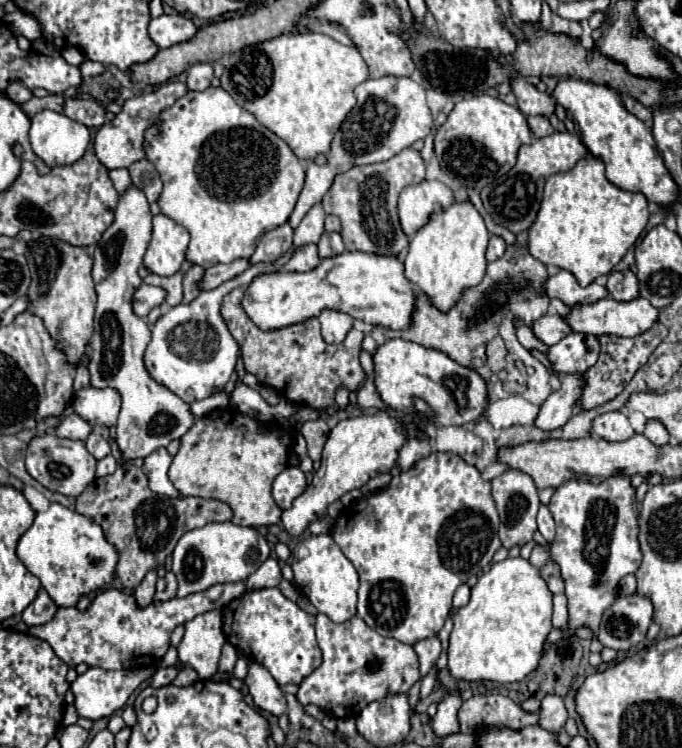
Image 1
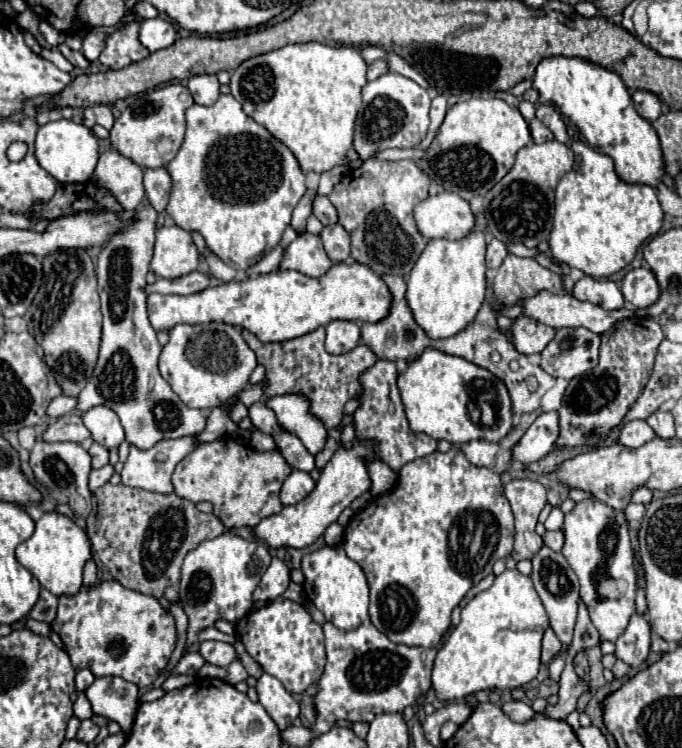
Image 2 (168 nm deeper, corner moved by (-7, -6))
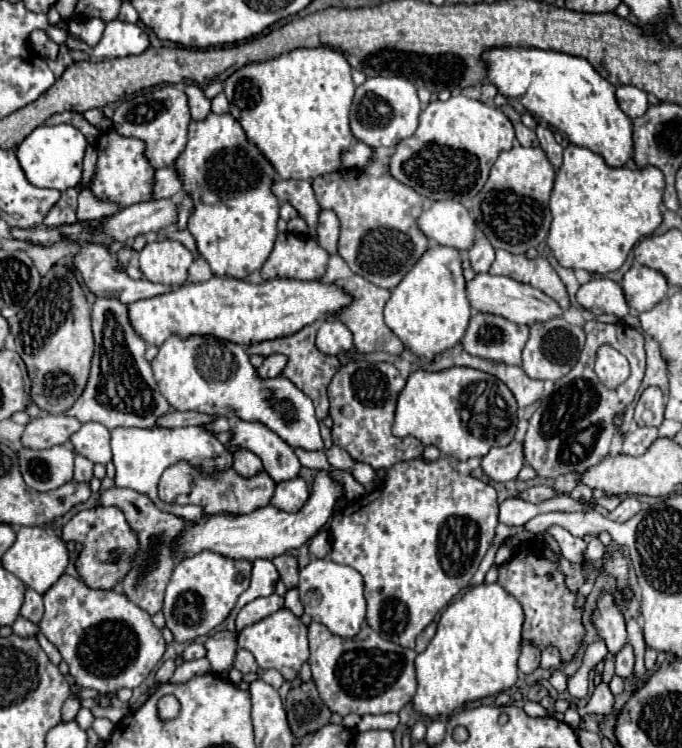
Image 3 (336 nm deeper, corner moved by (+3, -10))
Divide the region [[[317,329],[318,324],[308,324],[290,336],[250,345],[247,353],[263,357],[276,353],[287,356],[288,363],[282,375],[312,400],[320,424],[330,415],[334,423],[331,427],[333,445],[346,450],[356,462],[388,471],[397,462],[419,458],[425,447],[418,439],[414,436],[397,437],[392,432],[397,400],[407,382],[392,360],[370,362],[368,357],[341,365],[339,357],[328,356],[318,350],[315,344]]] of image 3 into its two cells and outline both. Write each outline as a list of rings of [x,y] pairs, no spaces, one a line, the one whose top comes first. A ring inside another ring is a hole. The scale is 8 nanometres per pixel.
[[[312,323],[308,326],[304,326],[302,330],[290,334],[290,336],[284,336],[282,338],[274,338],[274,340],[264,340],[259,344],[250,345],[247,348],[249,355],[259,354],[263,357],[270,356],[270,354],[284,354],[288,358],[285,370],[282,375],[287,376],[310,400],[313,402],[315,409],[316,419],[319,423],[323,423],[323,420],[329,415],[329,398],[327,396],[327,387],[330,384],[331,378],[333,378],[338,368],[341,366],[339,357],[328,356],[318,350],[315,344],[317,337],[318,324]]]
[[[370,357],[352,360],[338,368],[327,387],[329,415],[334,423],[333,445],[346,450],[356,462],[386,471],[397,462],[419,458],[425,448],[414,436],[397,437],[392,432],[397,400],[407,380],[400,376],[392,360],[388,360],[370,362]]]

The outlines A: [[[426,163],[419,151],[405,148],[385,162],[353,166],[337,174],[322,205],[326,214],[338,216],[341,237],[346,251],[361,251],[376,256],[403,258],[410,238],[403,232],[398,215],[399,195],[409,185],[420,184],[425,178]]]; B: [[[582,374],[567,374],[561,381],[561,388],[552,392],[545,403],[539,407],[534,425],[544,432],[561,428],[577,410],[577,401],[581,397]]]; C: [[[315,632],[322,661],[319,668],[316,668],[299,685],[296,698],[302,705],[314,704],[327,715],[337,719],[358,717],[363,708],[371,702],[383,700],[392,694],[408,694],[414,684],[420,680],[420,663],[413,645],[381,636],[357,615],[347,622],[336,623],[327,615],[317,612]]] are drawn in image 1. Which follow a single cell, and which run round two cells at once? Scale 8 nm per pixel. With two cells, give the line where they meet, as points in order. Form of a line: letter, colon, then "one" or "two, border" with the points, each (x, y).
A: one
B: one
C: one

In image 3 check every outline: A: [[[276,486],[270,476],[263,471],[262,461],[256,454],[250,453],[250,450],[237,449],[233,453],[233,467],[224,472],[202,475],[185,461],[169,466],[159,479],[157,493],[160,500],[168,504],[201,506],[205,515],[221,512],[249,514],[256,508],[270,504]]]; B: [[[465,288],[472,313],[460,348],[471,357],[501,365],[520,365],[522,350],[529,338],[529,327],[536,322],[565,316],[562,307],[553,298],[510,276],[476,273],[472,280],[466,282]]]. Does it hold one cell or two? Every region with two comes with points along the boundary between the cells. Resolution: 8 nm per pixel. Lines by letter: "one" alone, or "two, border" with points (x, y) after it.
A: two, border (233, 466), (233, 469), (244, 477), (250, 477), (263, 471)
B: two, border (472, 312), (477, 310), (495, 313), (516, 324), (524, 324), (528, 327)

